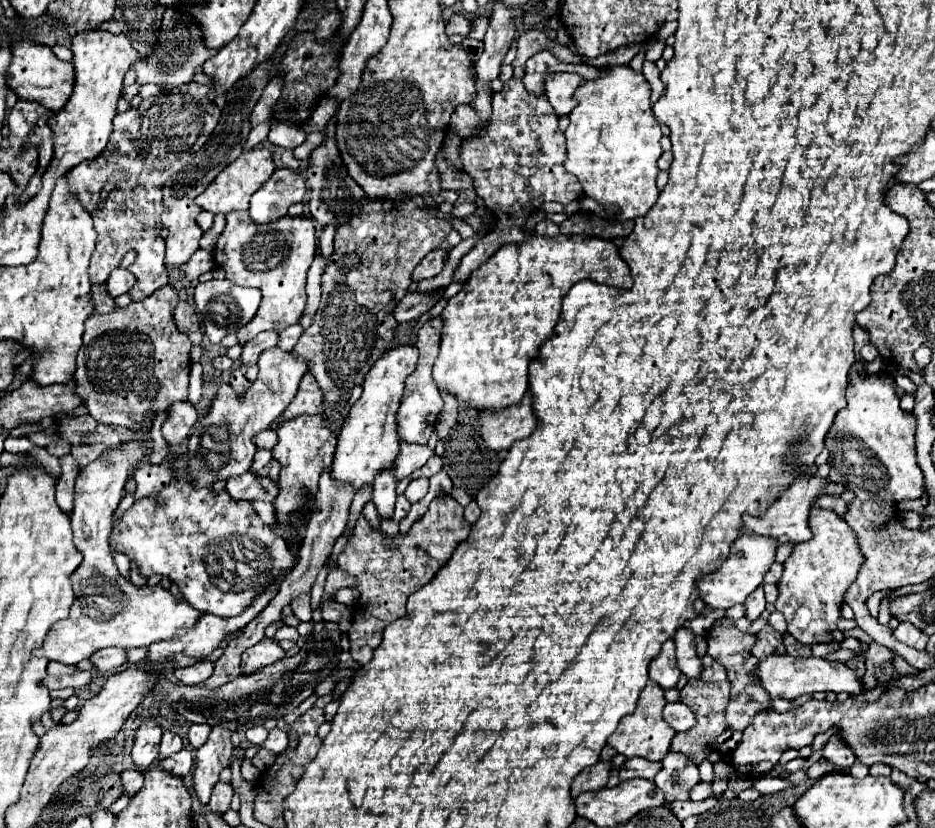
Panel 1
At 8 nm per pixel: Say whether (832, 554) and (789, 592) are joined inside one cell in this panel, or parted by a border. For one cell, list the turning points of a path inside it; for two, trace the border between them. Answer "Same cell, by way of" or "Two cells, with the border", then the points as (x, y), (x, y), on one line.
Same cell, by way of (832, 556)

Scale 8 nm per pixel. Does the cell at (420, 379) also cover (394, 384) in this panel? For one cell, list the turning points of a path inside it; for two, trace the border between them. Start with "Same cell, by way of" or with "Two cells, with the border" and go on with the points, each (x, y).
Two cells, with the border (401, 442), (397, 432), (396, 413), (402, 400), (406, 379), (414, 372), (419, 361), (419, 351), (415, 345)

